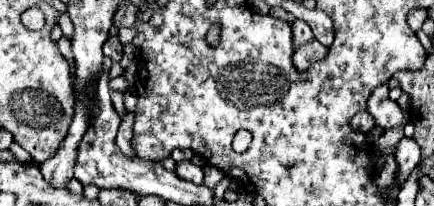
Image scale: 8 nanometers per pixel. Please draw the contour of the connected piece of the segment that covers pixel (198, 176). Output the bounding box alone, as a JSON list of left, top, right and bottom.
[176,160,202,184]

